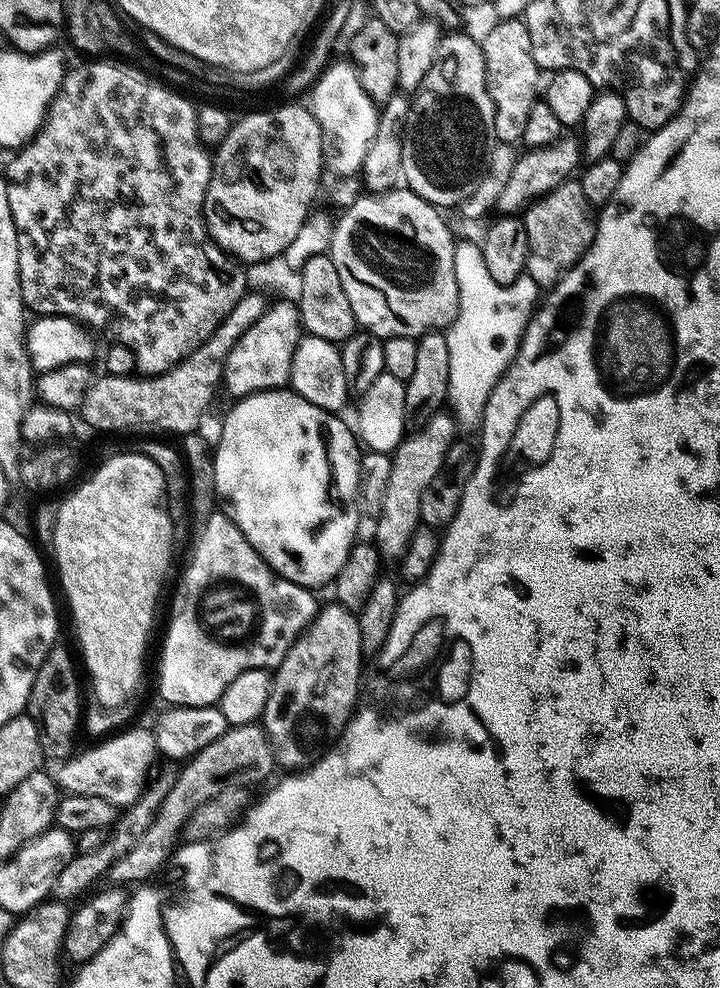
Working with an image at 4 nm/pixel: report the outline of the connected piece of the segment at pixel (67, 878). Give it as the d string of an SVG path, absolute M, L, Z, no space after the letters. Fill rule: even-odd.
M171 771L162 773L156 781L153 779L141 792L139 798L133 804L127 805L117 815L115 824L105 835L102 846L98 846L98 850L90 850L90 854L73 855L72 859L68 861L68 865L58 874L54 889L55 899L72 902L75 896L84 891L87 893L96 886L94 884L99 879L102 880L107 877L110 866L114 866L114 862L118 862L118 858L122 858L122 854L129 852L138 843L138 838L142 838L142 834L146 834L146 830L150 830L150 822L154 822L156 812L162 806L162 802L172 786L173 779L174 776Z

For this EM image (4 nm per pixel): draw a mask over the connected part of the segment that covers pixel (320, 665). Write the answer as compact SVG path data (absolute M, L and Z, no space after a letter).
M329 602L325 608L323 605L299 638L292 643L286 658L282 658L282 662L271 673L272 685L262 715L262 726L272 739L276 763L281 769L303 769L313 759L312 751L315 748L323 749L329 741L339 737L357 707L366 653L356 617L357 613L353 609L344 608L335 602Z

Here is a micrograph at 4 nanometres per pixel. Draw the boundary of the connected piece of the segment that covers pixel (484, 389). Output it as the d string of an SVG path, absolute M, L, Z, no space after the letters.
M482 261L480 272L464 272L464 280L458 280L458 292L462 292L462 310L458 310L462 316L456 316L446 329L450 346L447 403L452 404L461 429L476 430L484 420L484 407L494 386L520 348L520 339L538 304L538 286L527 274L516 279L516 286L494 282Z

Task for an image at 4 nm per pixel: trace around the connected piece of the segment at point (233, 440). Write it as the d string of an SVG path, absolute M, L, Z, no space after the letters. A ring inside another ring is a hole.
M257 394L246 396L235 401L236 404L228 412L228 421L220 428L220 445L214 448L212 461L214 462L214 482L216 494L221 501L228 503L226 515L233 520L242 530L242 534L254 546L254 550L260 555L273 572L277 572L282 578L294 582L298 586L309 590L317 590L323 584L331 585L336 579L338 570L342 570L342 562L346 562L350 542L356 540L356 518L358 515L358 440L350 434L350 424L344 420L336 420L333 413L319 410L310 410L306 398L295 394Z

